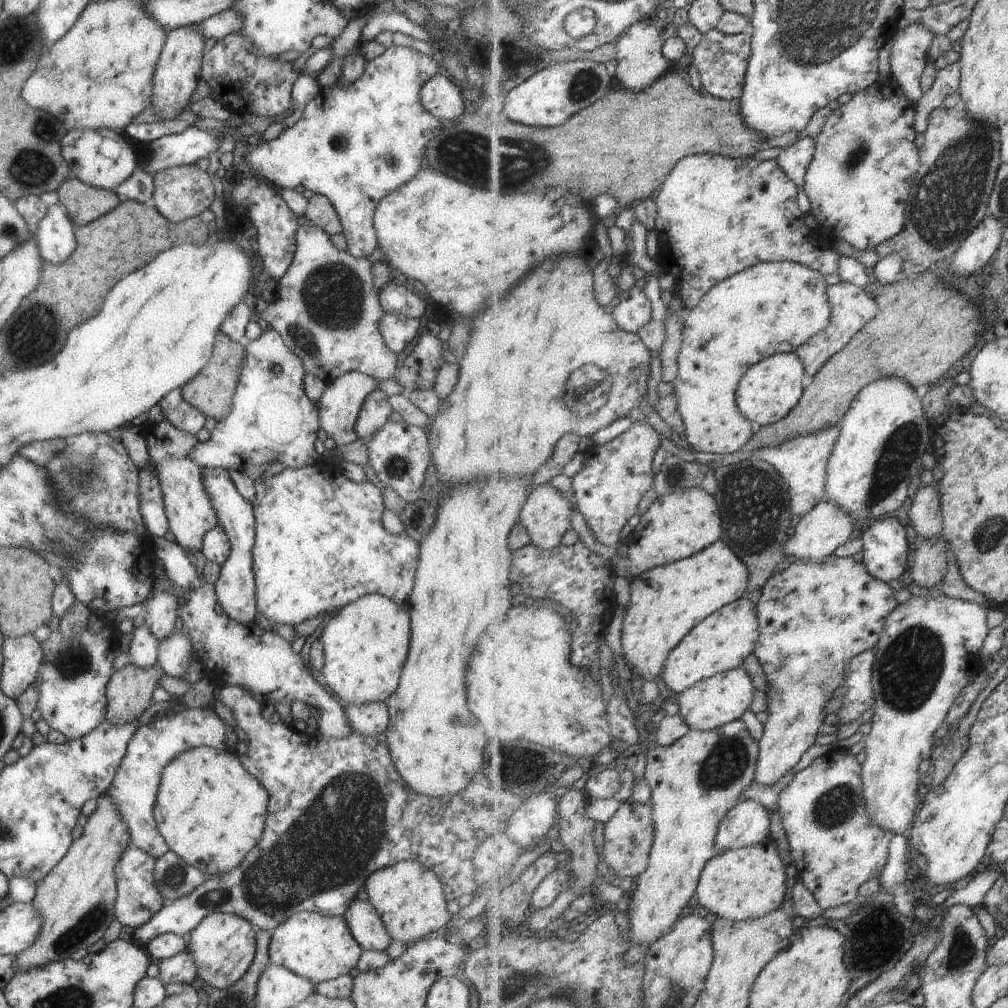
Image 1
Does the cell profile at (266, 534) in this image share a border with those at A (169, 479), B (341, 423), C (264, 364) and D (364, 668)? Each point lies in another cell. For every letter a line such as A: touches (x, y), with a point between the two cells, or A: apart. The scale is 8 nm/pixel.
A: apart
B: apart
C: touches (299, 466)
D: touches (384, 597)

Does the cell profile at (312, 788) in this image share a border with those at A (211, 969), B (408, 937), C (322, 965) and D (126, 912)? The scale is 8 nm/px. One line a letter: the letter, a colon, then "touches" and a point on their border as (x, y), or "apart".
A: touches (224, 912)
B: touches (416, 861)
C: touches (306, 910)
D: touches (148, 917)

